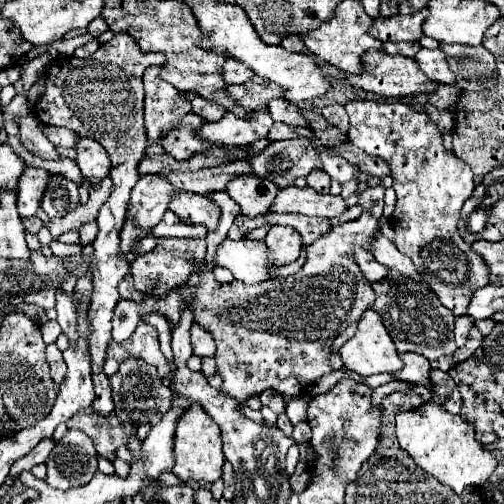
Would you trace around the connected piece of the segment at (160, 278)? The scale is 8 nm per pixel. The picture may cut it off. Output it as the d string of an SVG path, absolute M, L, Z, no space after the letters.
M161 239L157 251L139 255L131 265L131 275L135 279L135 289L145 295L155 295L157 299L165 299L169 291L181 287L189 275L197 269L197 265L205 259L207 243L205 239L179 241L179 239Z

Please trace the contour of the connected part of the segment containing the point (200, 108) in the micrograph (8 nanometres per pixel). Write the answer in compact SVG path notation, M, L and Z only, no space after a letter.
M189 93L189 101L193 105L193 113L207 119L207 121L219 121L227 113L225 107L221 107L215 101L207 101L205 97L201 97L197 93Z

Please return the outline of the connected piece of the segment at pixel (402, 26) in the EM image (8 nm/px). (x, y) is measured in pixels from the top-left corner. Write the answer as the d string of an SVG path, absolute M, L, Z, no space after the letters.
M423 9L409 17L397 15L393 19L375 19L369 33L371 33L371 37L381 39L383 43L385 41L415 43L423 37L423 23L427 17L429 17L429 11Z

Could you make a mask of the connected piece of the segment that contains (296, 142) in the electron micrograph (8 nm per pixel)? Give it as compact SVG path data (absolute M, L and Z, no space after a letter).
M305 137L273 141L265 149L265 153L259 153L259 157L251 157L249 163L259 177L273 181L279 189L291 187L297 177L307 177L311 169L321 167L317 151Z

